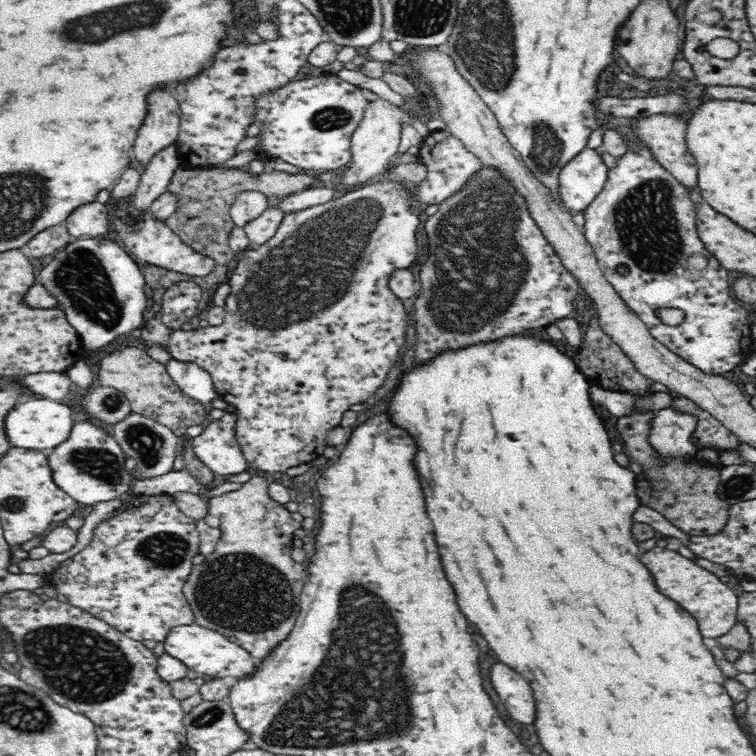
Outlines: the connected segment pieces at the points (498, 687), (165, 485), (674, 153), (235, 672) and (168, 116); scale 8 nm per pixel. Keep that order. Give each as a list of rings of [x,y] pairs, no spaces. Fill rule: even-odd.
[[[502,662],[490,668],[490,680],[510,716],[522,724],[534,724],[536,702],[530,684]]]
[[[185,468],[172,470],[168,474],[155,476],[154,478],[135,477],[131,484],[131,492],[134,495],[146,496],[173,495],[177,492],[191,492],[199,494],[204,489],[198,479],[194,478]]]
[[[650,114],[644,118],[637,118],[631,125],[633,138],[639,138],[639,144],[650,148],[654,159],[656,159],[680,184],[686,188],[697,187],[698,168],[696,160],[688,150],[686,140],[686,127],[688,114]],[[686,146],[686,148],[684,148]]]
[[[196,622],[171,628],[163,642],[166,653],[180,659],[188,669],[202,675],[210,675],[213,678],[231,676],[240,679],[252,676],[256,672],[256,663],[245,648],[231,642],[222,633],[204,628]]]
[[[156,90],[148,100],[148,116],[138,130],[134,148],[134,158],[148,166],[150,158],[176,142],[180,126],[180,107],[170,90]]]

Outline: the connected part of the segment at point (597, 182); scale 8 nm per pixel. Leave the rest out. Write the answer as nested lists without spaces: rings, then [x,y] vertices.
[[[586,147],[578,156],[574,156],[558,174],[560,195],[568,211],[585,211],[585,208],[597,197],[606,184],[608,166],[602,161],[600,150]]]

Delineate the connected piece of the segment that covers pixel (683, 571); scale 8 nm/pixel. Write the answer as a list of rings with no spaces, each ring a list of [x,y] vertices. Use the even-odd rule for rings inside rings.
[[[656,546],[642,554],[640,560],[656,578],[658,588],[666,590],[666,596],[670,600],[678,602],[686,612],[690,612],[696,618],[704,638],[717,639],[732,630],[732,626],[737,622],[738,597],[718,576],[667,547]]]

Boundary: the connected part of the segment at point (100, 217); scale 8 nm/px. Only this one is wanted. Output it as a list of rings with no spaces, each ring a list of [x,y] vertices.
[[[97,201],[74,210],[64,224],[75,239],[106,236],[112,227],[105,204],[100,204]]]

